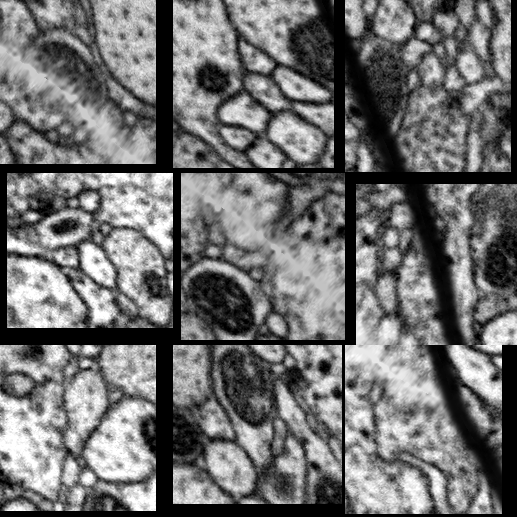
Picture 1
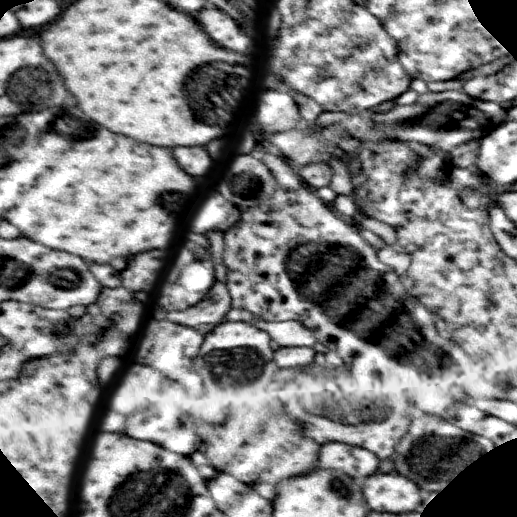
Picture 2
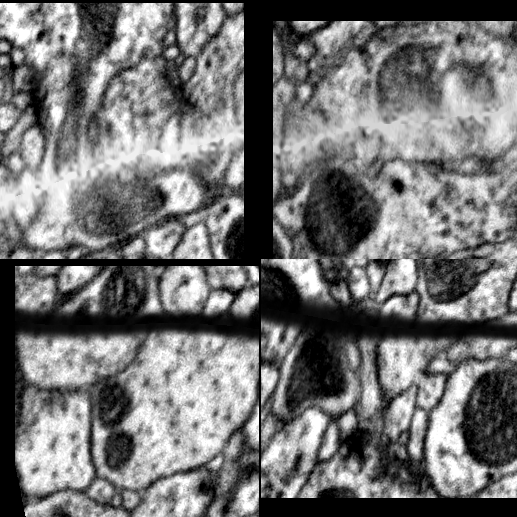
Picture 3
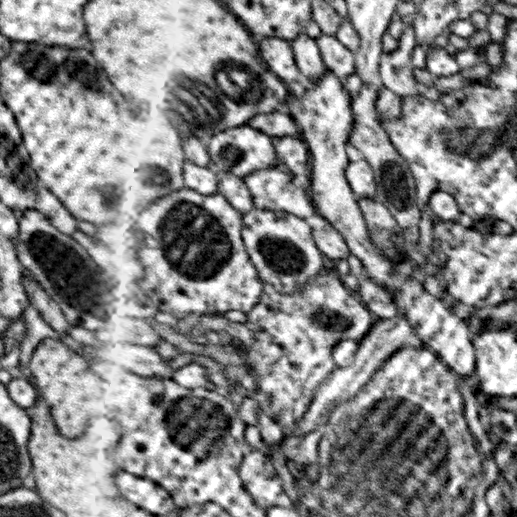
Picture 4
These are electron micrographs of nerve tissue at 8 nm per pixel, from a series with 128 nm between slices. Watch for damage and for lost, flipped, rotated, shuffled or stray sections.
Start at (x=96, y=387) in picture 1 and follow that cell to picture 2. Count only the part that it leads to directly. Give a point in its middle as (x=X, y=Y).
(x=251, y=516)

